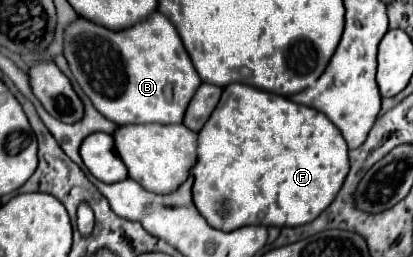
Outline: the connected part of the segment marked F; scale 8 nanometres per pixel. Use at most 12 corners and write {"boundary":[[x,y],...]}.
{"boundary":[[228,84],[198,132],[206,222],[302,226],[350,172],[314,108]]}

